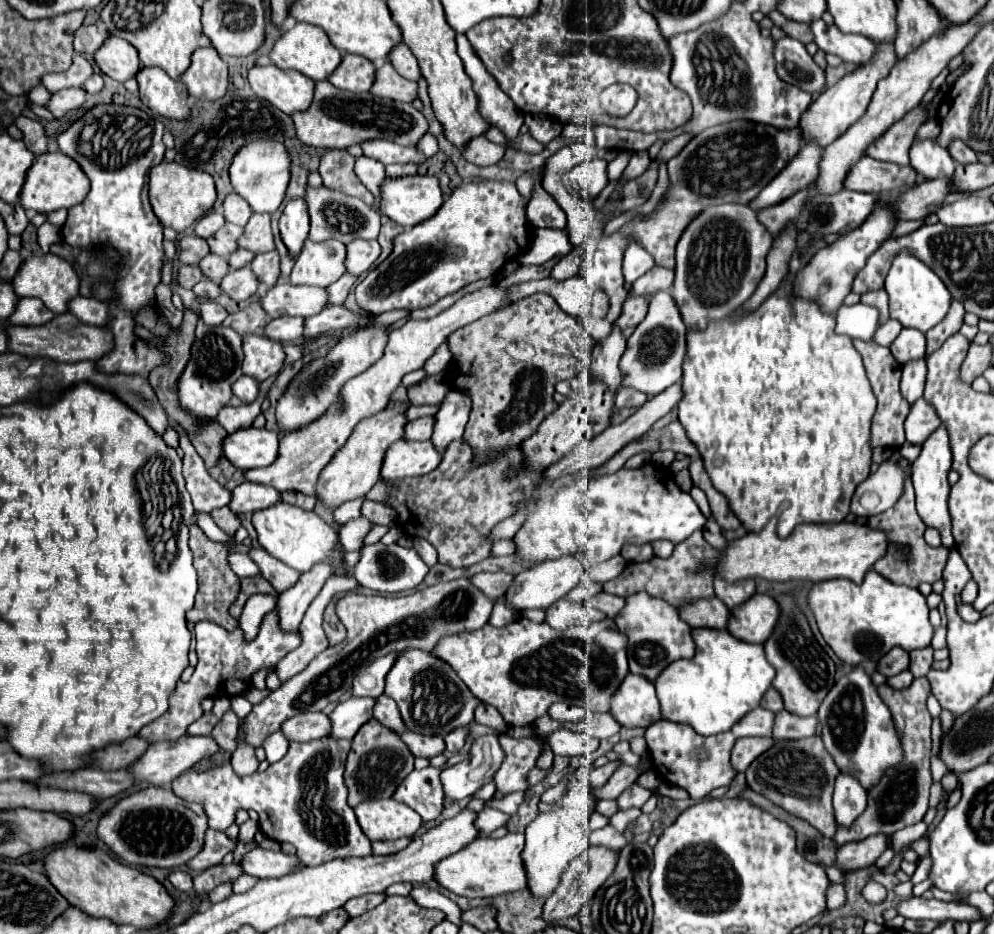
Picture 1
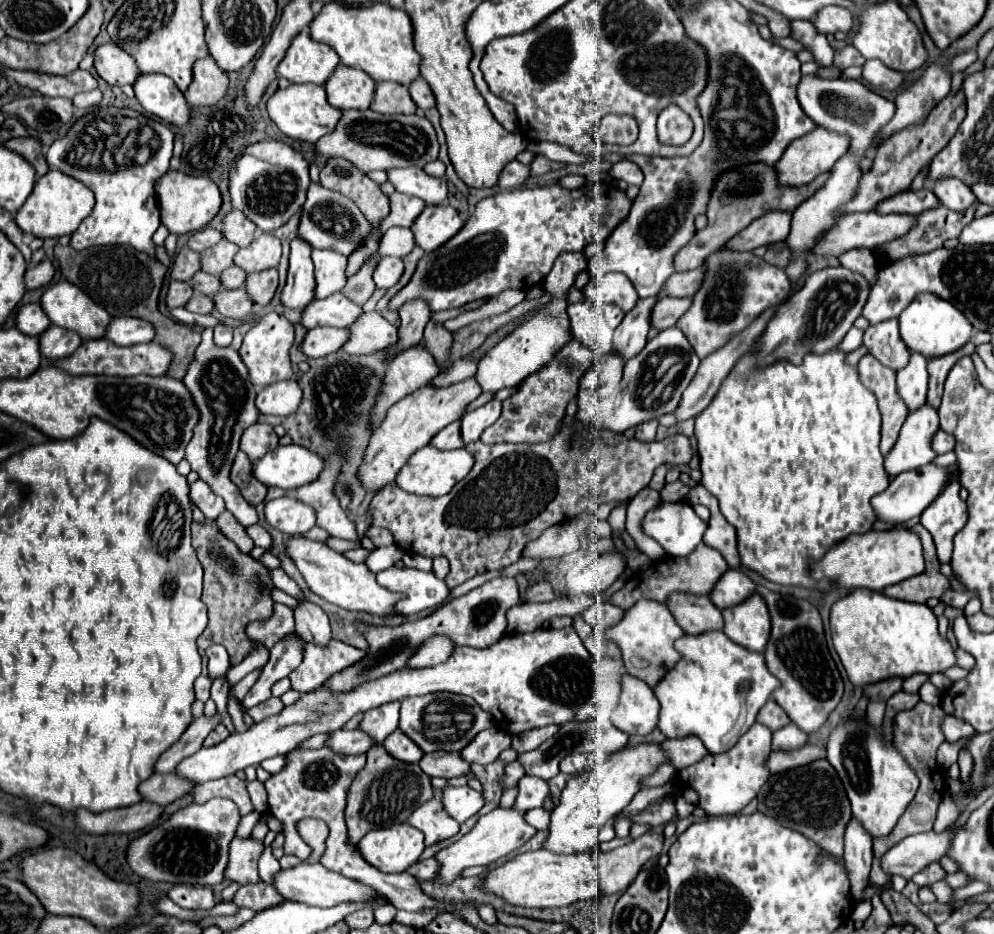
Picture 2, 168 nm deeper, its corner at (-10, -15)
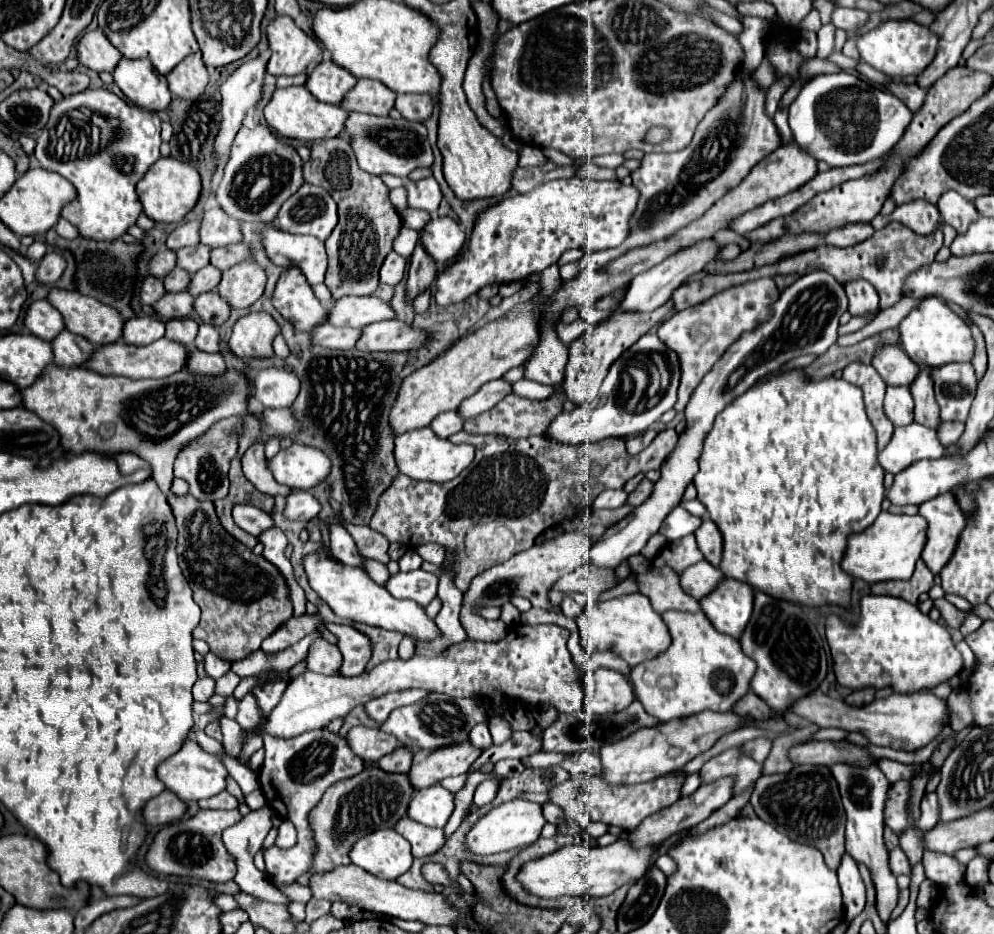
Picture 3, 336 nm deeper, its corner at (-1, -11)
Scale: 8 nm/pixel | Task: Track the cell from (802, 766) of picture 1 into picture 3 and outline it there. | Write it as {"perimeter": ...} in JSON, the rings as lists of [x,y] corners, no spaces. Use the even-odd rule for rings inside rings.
{"perimeter":[[[795,765],[789,773],[761,775],[751,795],[751,805],[759,819],[771,823],[789,839],[817,847],[823,853],[827,867],[837,871],[839,859],[845,855],[845,811],[837,781],[829,767]]]}

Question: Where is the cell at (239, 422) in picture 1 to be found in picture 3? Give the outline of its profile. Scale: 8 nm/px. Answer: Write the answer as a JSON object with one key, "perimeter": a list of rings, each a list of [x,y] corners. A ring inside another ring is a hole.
{"perimeter":[[[251,445],[247,449],[247,453],[243,455],[241,459],[243,463],[243,473],[245,477],[259,489],[263,491],[265,495],[281,495],[281,497],[287,497],[291,493],[291,489],[287,489],[285,485],[277,483],[271,469],[267,467],[267,459],[265,459],[265,453],[263,453],[263,447],[261,445]]]}

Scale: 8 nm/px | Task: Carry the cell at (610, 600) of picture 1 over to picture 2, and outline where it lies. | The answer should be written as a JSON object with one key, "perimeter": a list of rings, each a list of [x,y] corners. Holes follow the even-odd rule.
{"perimeter":[[[594,603],[592,607],[588,607],[582,617],[586,619],[588,625],[592,625],[594,629],[602,629],[602,627],[612,627],[614,623],[622,621],[624,611],[620,607],[614,607],[612,603]]]}

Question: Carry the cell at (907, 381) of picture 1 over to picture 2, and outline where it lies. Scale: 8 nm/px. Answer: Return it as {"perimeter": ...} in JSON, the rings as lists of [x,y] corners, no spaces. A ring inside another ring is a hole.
{"perimeter":[[[928,403],[924,407],[910,411],[898,443],[884,459],[884,469],[890,477],[896,477],[904,471],[918,469],[922,465],[928,465],[936,455],[930,449],[930,439],[938,431],[938,413]]]}

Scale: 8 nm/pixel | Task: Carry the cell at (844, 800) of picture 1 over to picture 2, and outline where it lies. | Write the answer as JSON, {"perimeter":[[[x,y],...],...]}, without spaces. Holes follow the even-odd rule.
{"perimeter":[[[852,817],[844,833],[844,845],[844,863],[850,877],[850,891],[858,901],[868,883],[868,873],[872,867],[872,835],[868,835],[864,825]]]}

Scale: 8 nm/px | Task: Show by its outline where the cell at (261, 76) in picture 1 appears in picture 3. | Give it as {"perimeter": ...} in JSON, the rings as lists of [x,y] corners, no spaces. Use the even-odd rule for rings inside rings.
{"perimeter":[[[287,87],[277,89],[271,97],[271,101],[265,107],[265,119],[267,125],[271,125],[279,135],[287,139],[299,139],[299,141],[317,141],[317,139],[333,139],[337,137],[347,121],[347,111],[339,105],[329,105],[317,101],[305,87]]]}

